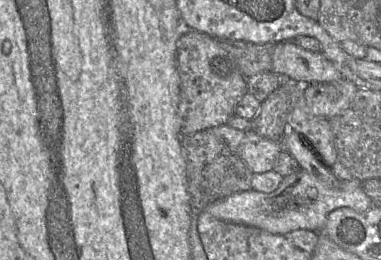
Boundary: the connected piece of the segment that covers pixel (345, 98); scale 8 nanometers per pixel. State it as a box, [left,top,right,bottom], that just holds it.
[304,79,359,119]

